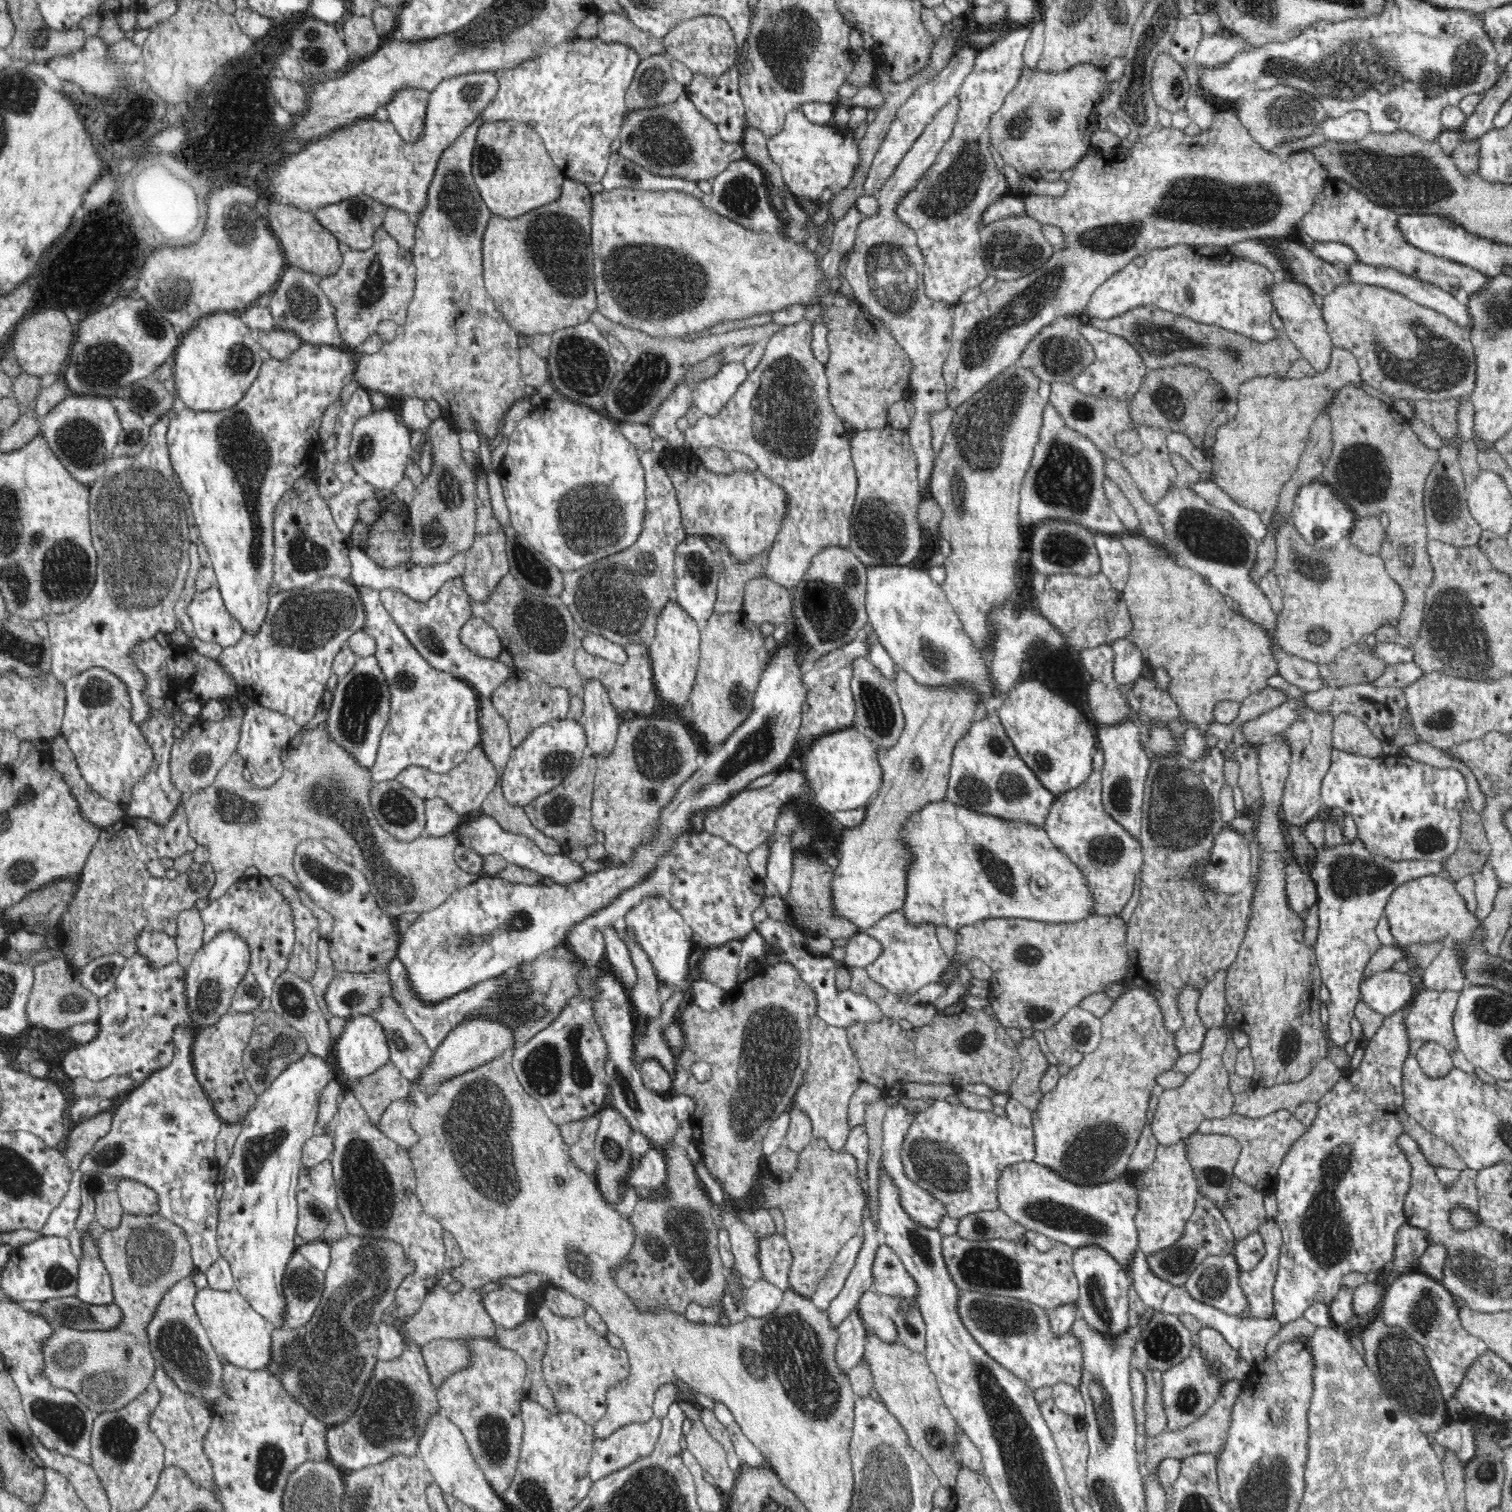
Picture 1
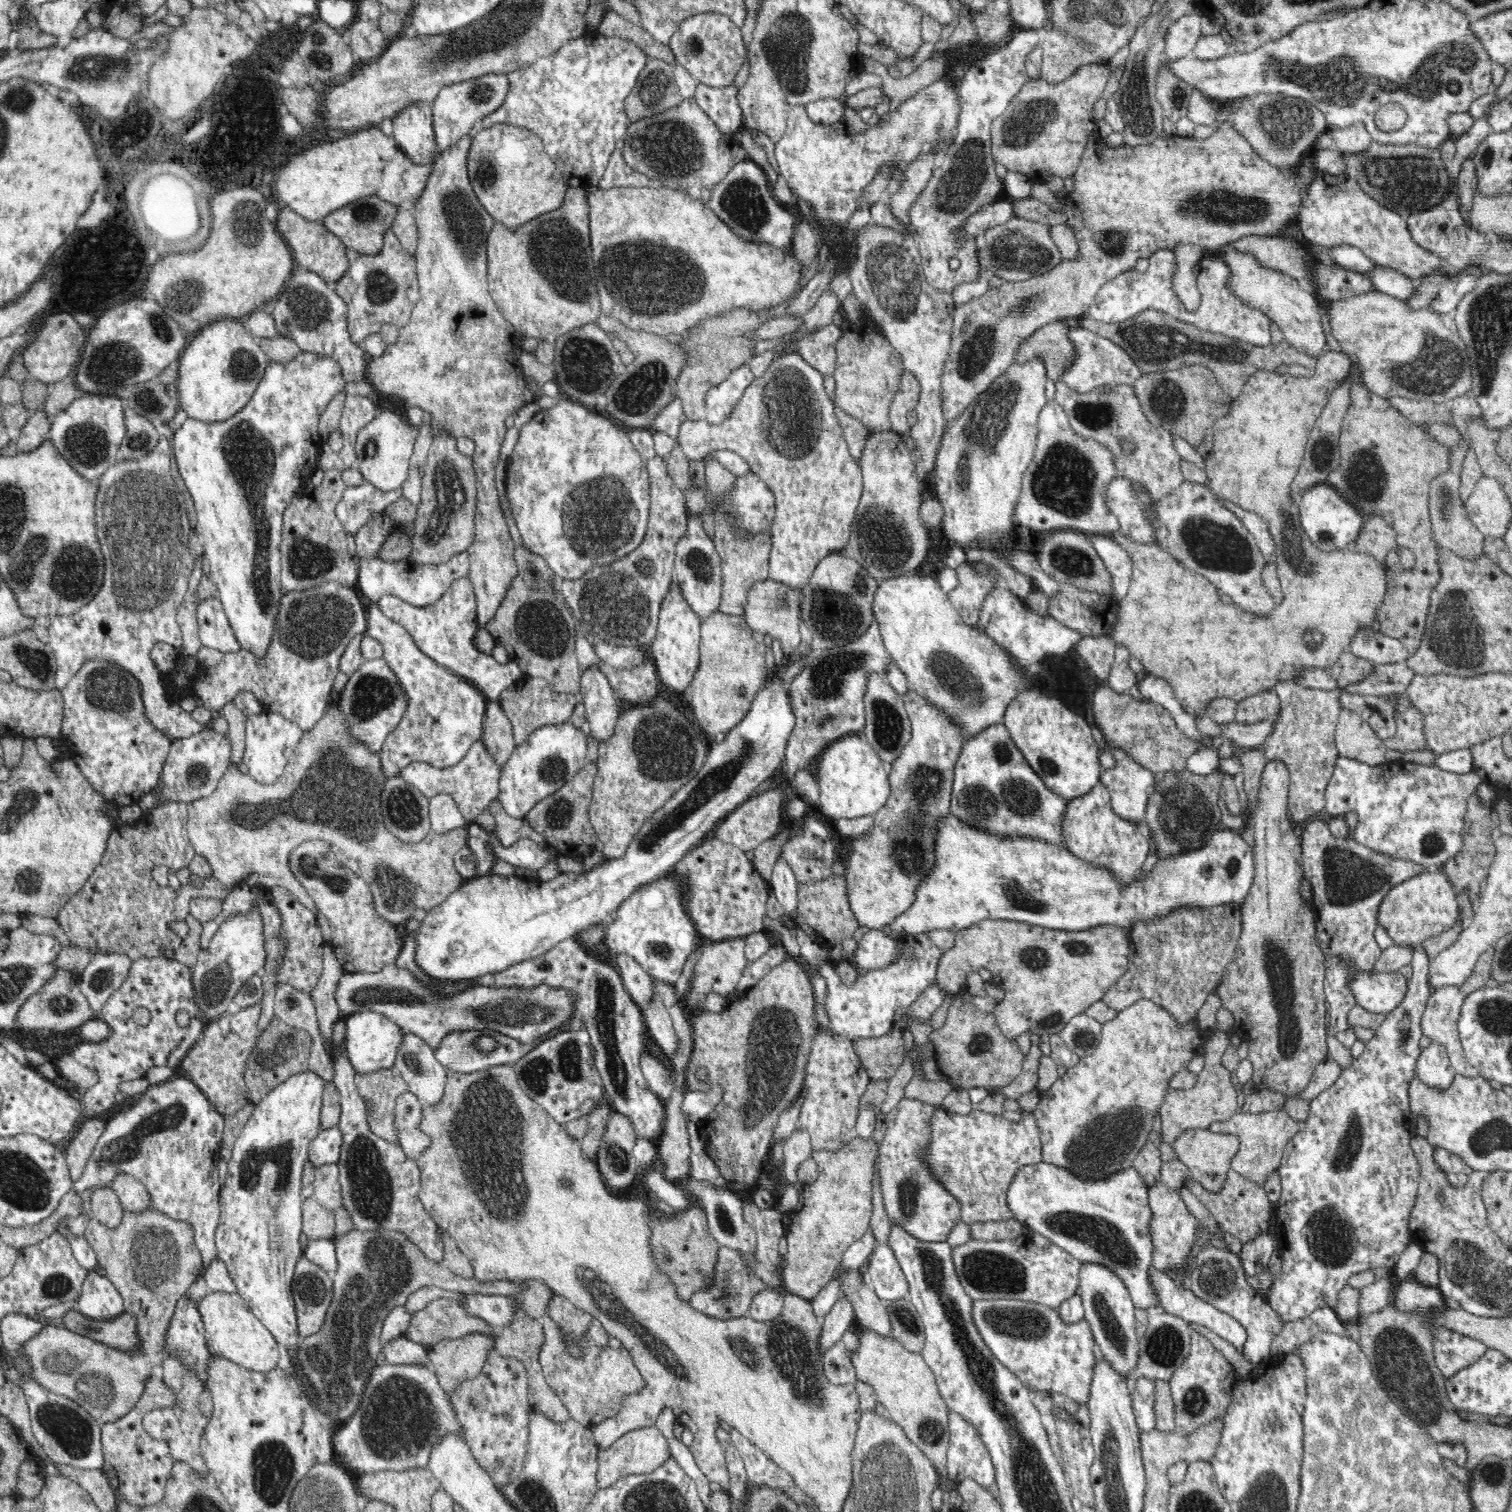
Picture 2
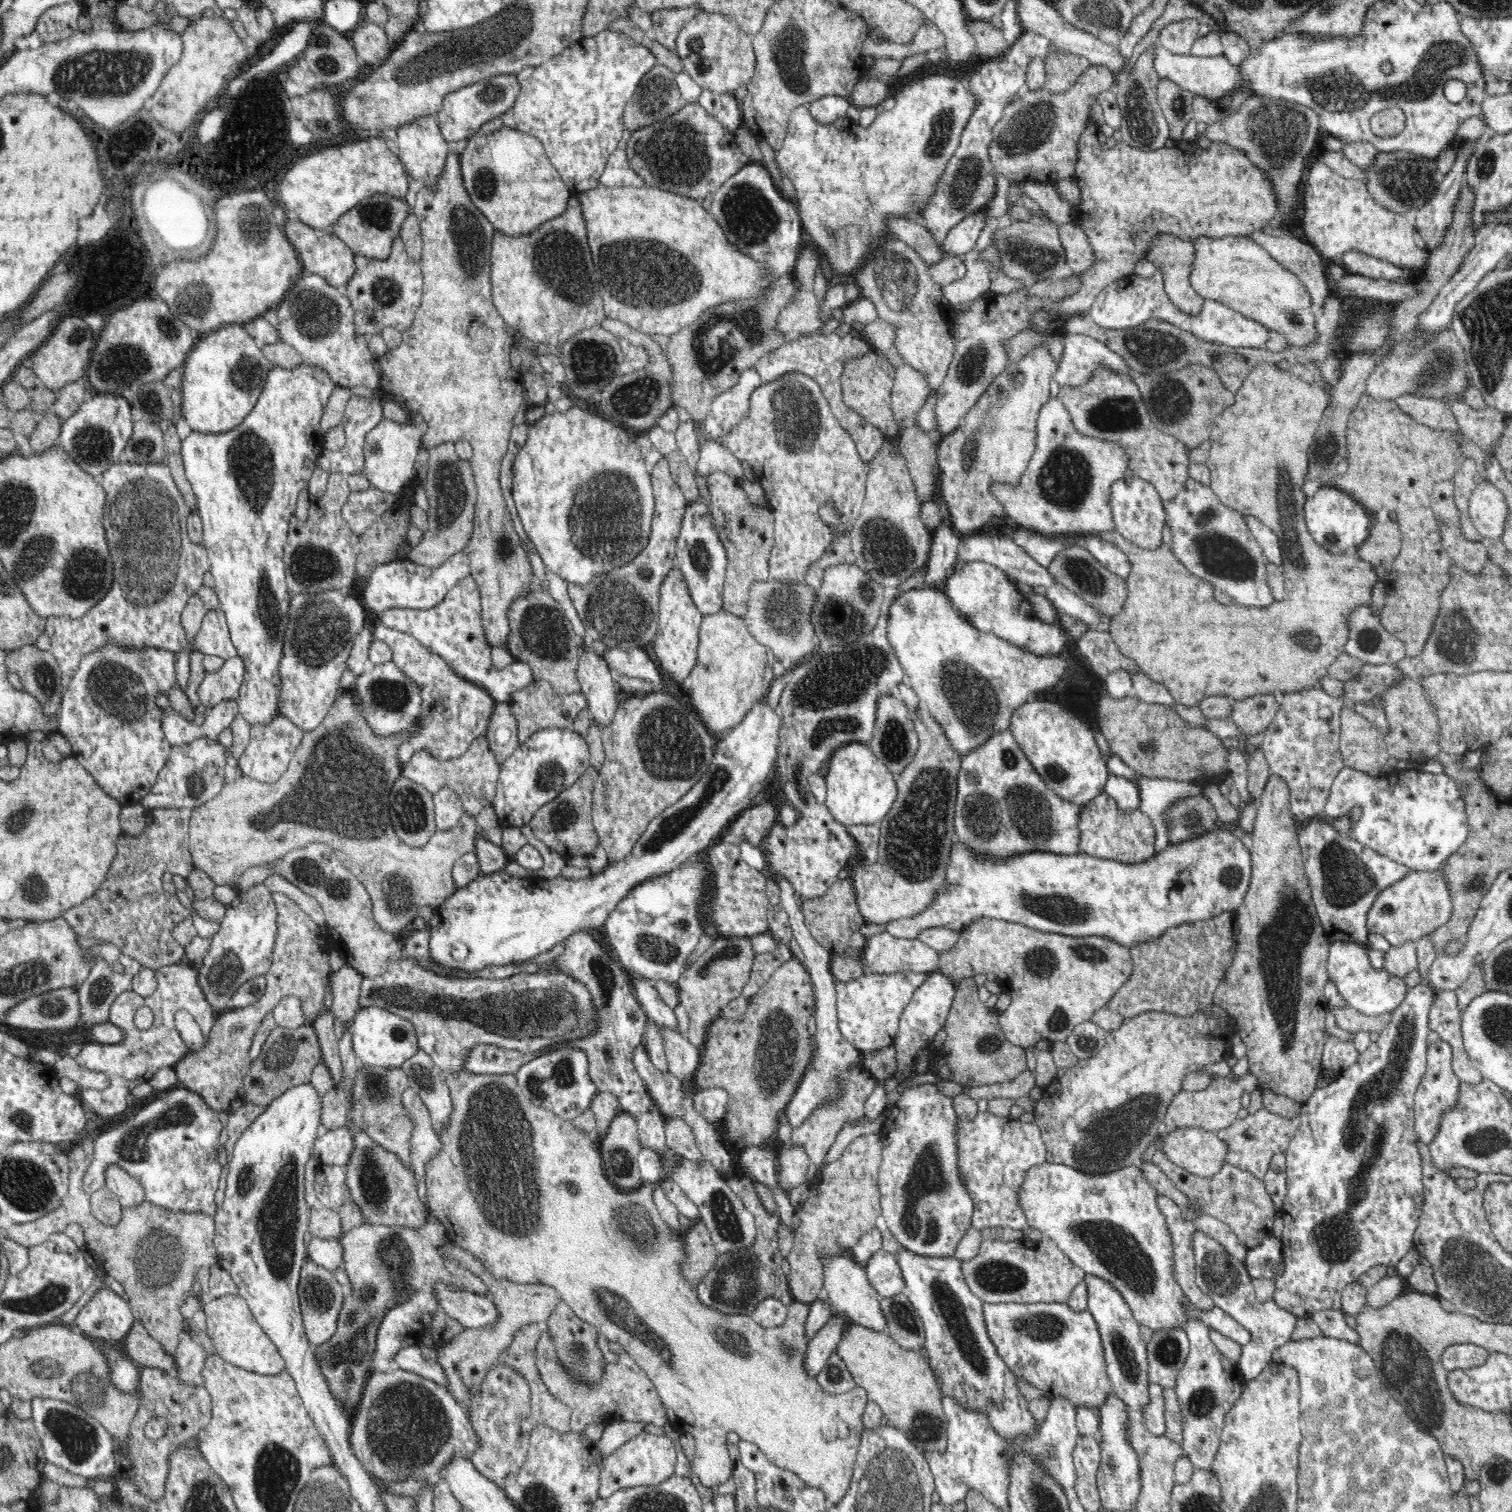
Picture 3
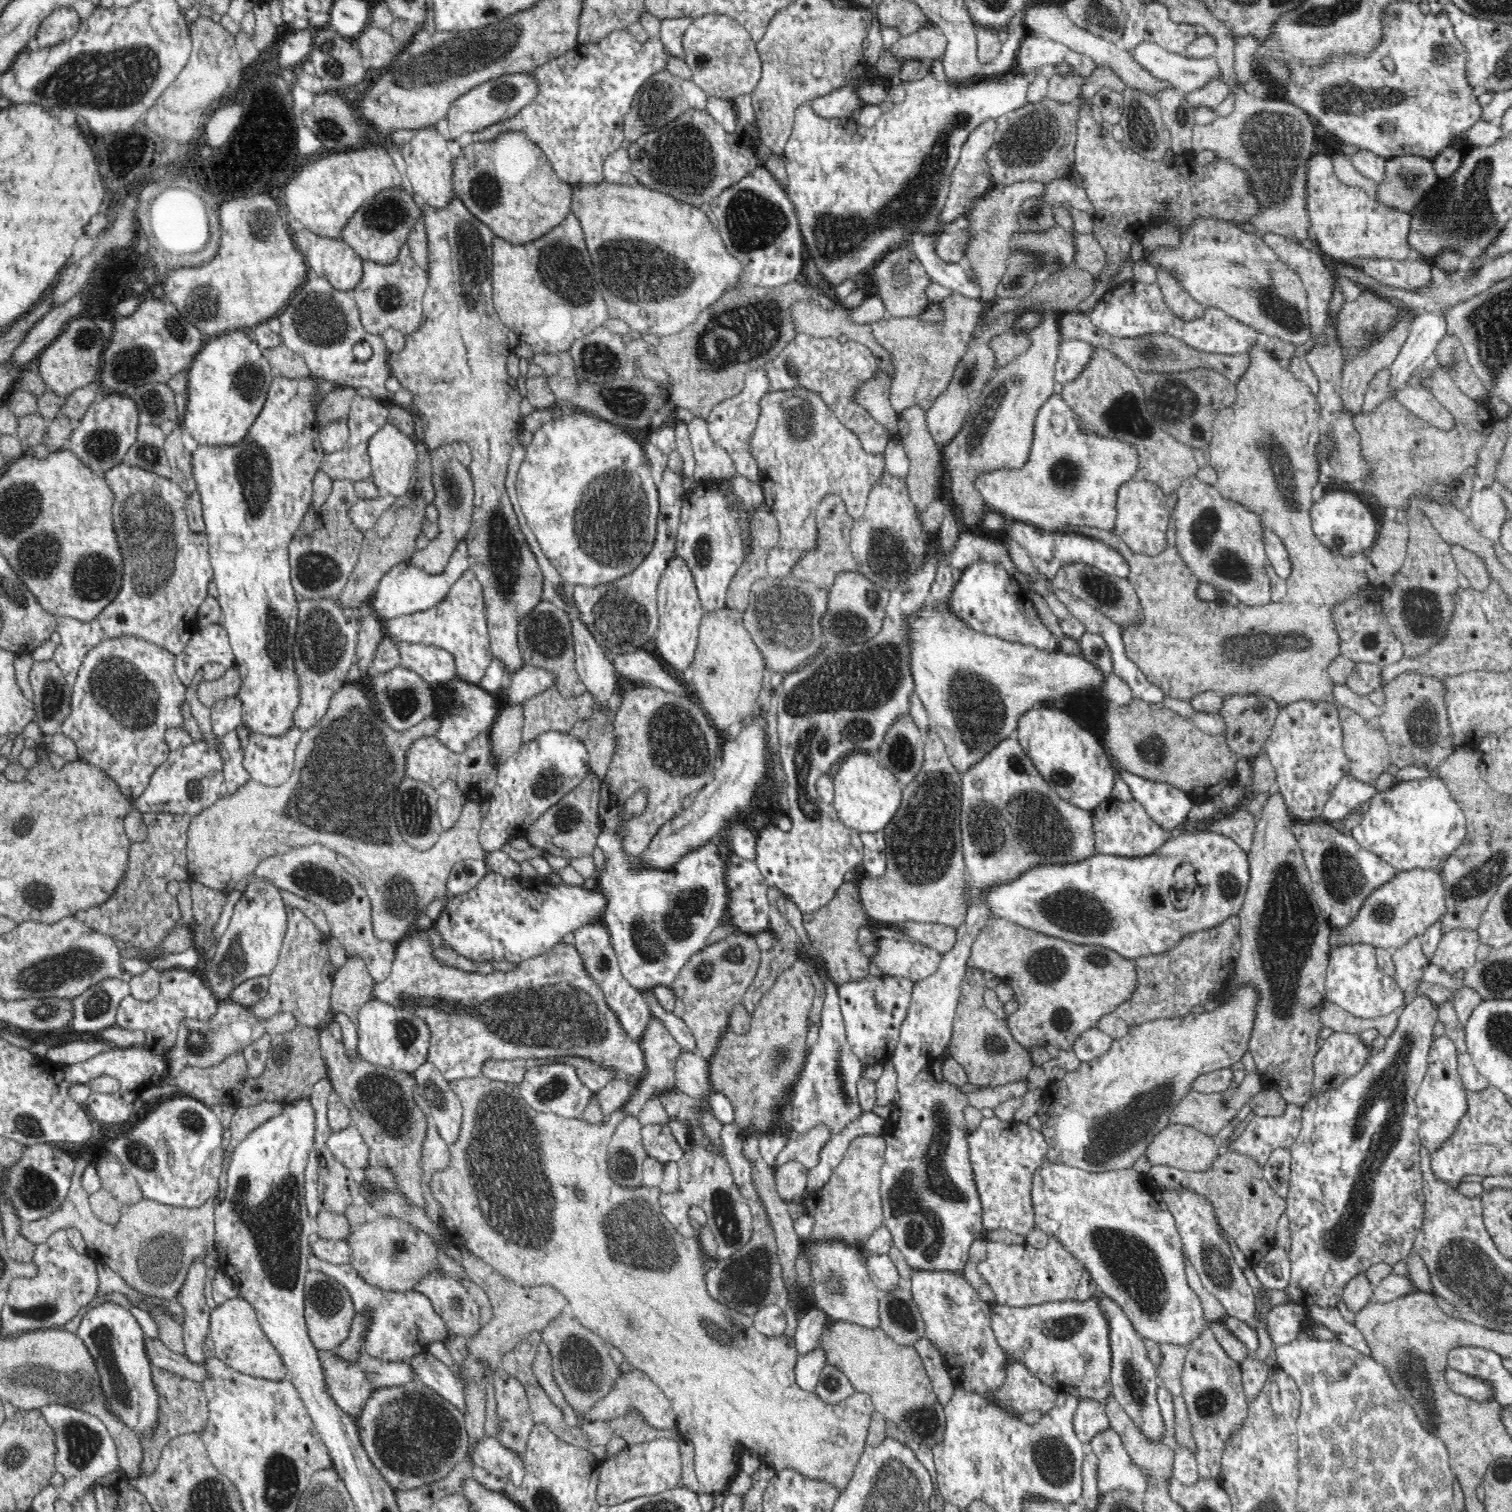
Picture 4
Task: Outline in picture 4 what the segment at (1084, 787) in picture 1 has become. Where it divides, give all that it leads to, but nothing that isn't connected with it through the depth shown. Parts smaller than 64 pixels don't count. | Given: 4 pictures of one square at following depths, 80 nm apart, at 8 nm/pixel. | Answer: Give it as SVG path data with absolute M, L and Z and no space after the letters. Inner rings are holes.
M1114 798L1110 799L1100 804L1100 807L1092 811L1090 815L1092 815L1092 829L1096 835L1096 844L1094 844L1096 854L1128 858L1148 856L1174 836L1178 836L1182 832L1198 831L1197 829L1189 830L1179 827L1174 832L1166 831L1135 799L1130 800L1129 803L1121 803Z

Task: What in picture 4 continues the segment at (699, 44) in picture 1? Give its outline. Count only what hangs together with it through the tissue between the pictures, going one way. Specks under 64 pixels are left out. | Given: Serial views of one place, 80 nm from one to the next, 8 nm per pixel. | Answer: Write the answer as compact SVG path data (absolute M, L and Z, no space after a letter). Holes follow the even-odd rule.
M712 14L696 18L686 28L681 43L684 45L684 53L686 53L684 62L690 71L692 71L692 80L708 96L732 101L737 96L740 96L740 94L750 94L756 88L756 84L758 84L758 80L760 80L762 74L762 62L756 50L757 42L746 29L740 26L740 23L728 18L726 15Z

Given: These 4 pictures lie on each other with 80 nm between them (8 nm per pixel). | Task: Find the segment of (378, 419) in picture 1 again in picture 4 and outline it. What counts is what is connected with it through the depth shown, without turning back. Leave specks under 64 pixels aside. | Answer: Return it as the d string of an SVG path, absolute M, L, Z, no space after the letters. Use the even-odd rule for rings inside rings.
M384 424L370 440L368 440L368 456L370 459L371 478L380 492L398 498L406 494L411 486L417 459L416 447L411 436L406 436L394 425Z

